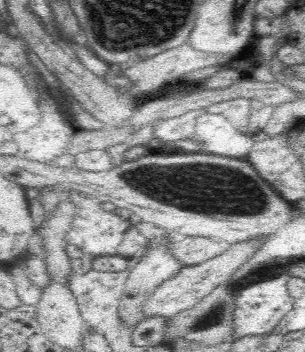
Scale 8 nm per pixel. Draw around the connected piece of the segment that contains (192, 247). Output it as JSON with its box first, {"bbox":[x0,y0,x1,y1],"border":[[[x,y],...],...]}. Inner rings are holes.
{"bbox":[170,237,218,266],"border":[[[179,237],[180,240],[176,239],[170,246],[170,250],[174,252],[174,256],[183,262],[185,265],[192,266],[212,258],[218,254],[218,244],[208,240],[208,238],[190,237],[184,238]]]}

